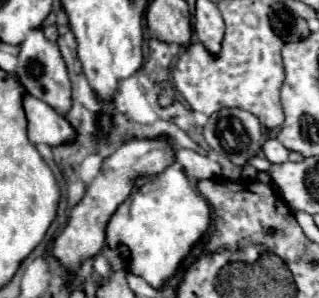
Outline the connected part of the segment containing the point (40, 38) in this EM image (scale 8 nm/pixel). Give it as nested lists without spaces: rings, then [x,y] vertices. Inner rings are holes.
[[[34,29],[24,43],[20,45],[20,55],[18,55],[18,67],[16,67],[16,75],[22,81],[22,85],[26,87],[26,91],[34,97],[38,97],[40,101],[48,103],[56,113],[66,115],[72,107],[72,99],[70,99],[70,79],[68,79],[68,71],[64,65],[64,59],[60,57],[58,45],[48,41],[42,33],[42,29]]]

